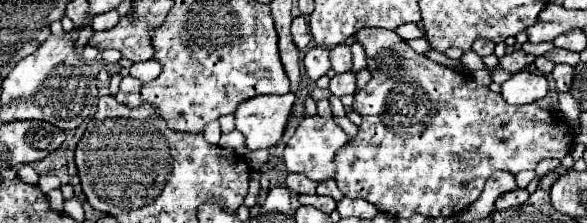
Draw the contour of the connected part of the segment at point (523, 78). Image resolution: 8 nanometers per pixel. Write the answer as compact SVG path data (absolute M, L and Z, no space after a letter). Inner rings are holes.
M529 70L513 74L507 82L503 82L501 88L503 88L501 96L507 100L507 104L517 104L517 106L537 102L549 92L545 76L543 74L535 76Z

